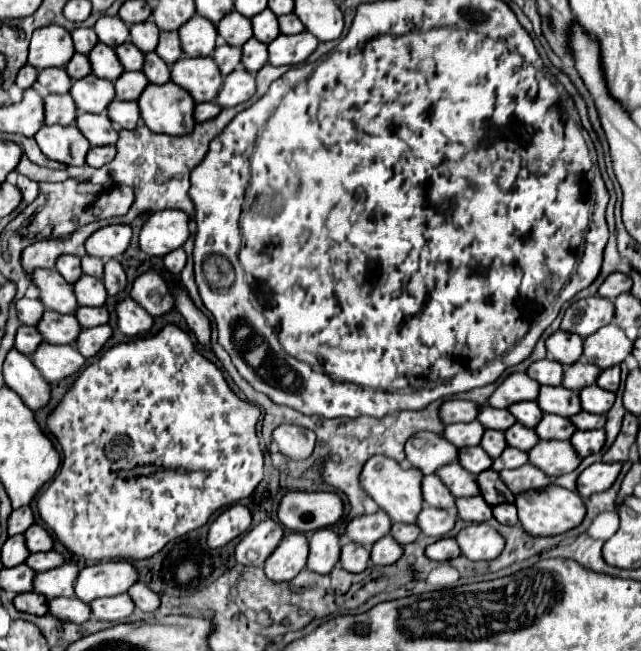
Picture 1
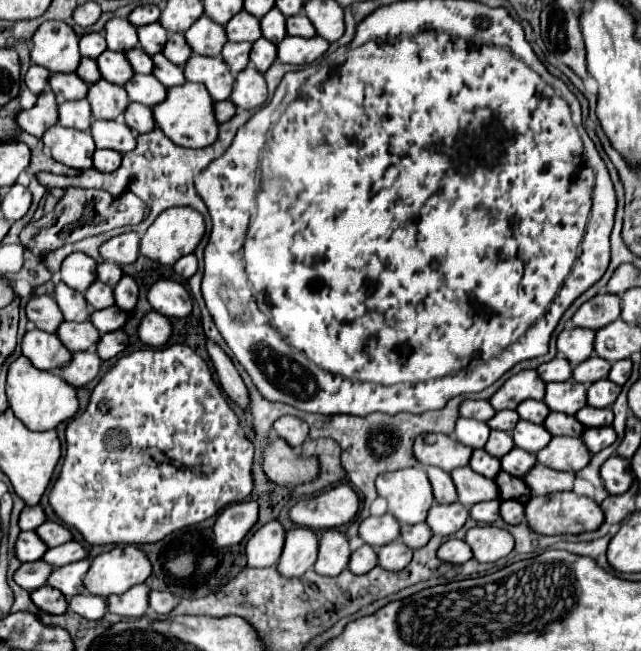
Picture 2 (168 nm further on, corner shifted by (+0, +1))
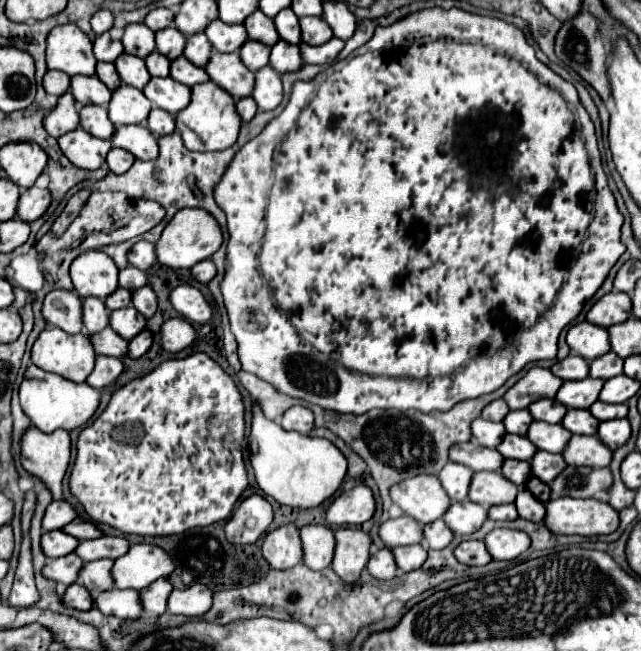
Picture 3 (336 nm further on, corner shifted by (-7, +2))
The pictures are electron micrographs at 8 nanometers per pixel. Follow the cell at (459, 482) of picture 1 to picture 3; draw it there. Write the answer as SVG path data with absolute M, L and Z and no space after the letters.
M476 472L470 486L470 500L482 506L514 502L518 486L512 486L500 472Z

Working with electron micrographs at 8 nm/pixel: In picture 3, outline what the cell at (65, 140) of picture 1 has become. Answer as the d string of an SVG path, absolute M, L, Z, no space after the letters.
M76 128L64 134L62 138L58 138L58 144L64 156L68 156L68 160L74 166L84 168L84 170L100 168L106 160L108 150L112 148L110 140L100 140L82 128Z

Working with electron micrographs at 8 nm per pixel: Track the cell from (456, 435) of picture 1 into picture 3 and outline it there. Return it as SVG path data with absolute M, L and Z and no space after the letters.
M476 418L472 422L472 436L480 446L496 448L502 442L504 434L506 434L506 428L498 422L488 422L488 420L482 420L482 418Z

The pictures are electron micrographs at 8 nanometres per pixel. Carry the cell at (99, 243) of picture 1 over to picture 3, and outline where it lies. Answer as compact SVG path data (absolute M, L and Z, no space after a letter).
M138 242L130 254L128 254L128 260L132 266L140 268L140 270L148 270L150 266L156 264L156 246L150 244L150 242Z

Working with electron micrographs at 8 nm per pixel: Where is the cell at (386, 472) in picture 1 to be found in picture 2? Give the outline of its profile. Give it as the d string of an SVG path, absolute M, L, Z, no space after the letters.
M411 467L391 471L375 479L379 497L387 499L389 513L401 525L415 525L425 521L429 507L433 505L433 493L423 467Z

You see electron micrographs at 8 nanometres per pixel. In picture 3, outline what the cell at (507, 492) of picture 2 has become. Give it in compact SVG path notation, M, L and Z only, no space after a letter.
M532 476L530 478L530 482L528 482L528 486L526 486L540 502L548 502L550 500L550 486L548 484L544 484L544 482L540 482L536 476Z

